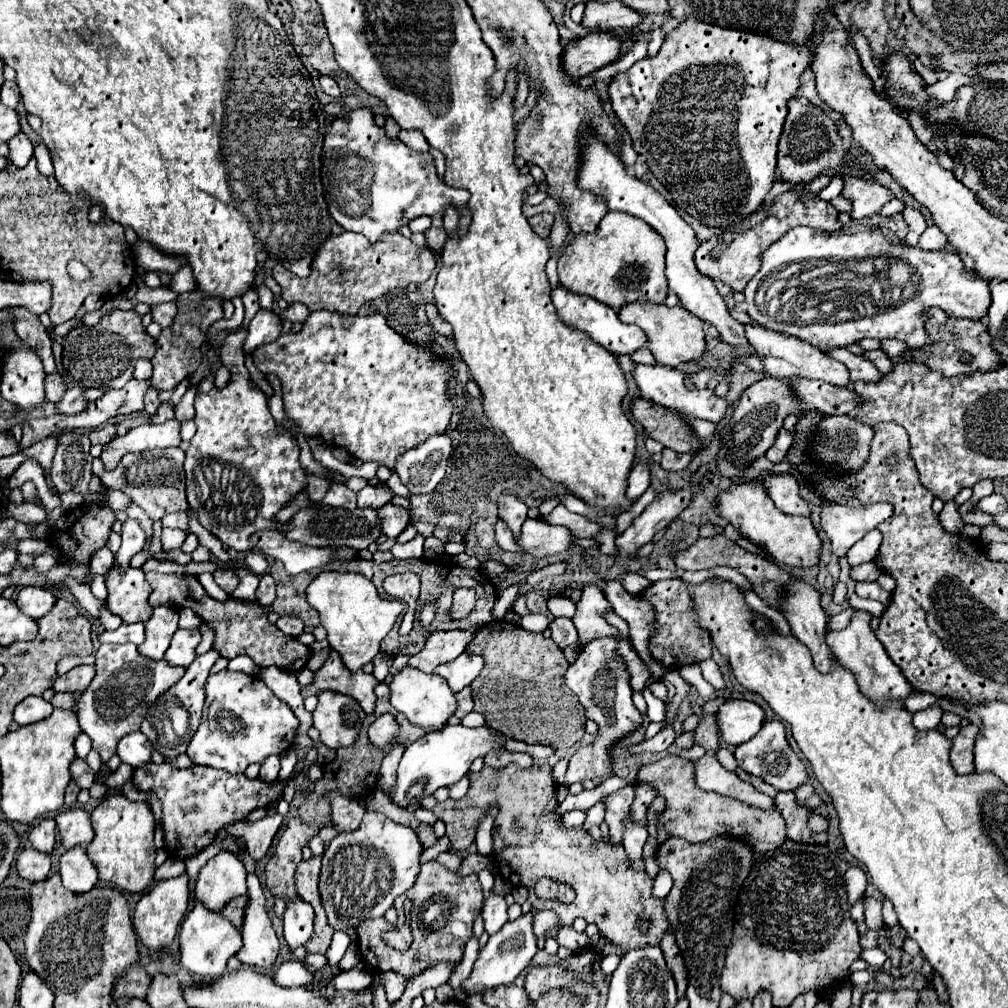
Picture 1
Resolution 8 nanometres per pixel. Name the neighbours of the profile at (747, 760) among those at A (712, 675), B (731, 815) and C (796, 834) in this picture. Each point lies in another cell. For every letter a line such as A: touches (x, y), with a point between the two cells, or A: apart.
A: apart
B: apart
C: touches (785, 791)

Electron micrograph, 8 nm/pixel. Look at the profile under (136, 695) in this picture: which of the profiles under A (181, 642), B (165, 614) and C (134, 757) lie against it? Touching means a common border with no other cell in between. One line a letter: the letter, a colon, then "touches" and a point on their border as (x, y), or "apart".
A: touches (173, 666)
B: touches (146, 656)
C: touches (125, 735)

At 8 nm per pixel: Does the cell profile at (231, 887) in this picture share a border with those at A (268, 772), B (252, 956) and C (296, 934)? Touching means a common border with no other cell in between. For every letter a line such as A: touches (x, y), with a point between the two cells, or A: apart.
A: apart
B: touches (246, 885)
C: apart

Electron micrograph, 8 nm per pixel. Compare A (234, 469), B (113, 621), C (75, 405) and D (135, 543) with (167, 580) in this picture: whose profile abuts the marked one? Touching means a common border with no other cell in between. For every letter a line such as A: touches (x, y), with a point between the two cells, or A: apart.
A: apart
B: apart
C: apart
D: apart

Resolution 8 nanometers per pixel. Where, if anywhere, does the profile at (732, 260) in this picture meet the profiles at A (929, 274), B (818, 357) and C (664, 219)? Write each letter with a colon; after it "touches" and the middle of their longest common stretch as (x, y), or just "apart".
A: touches (780, 238)
B: apart
C: touches (697, 269)

